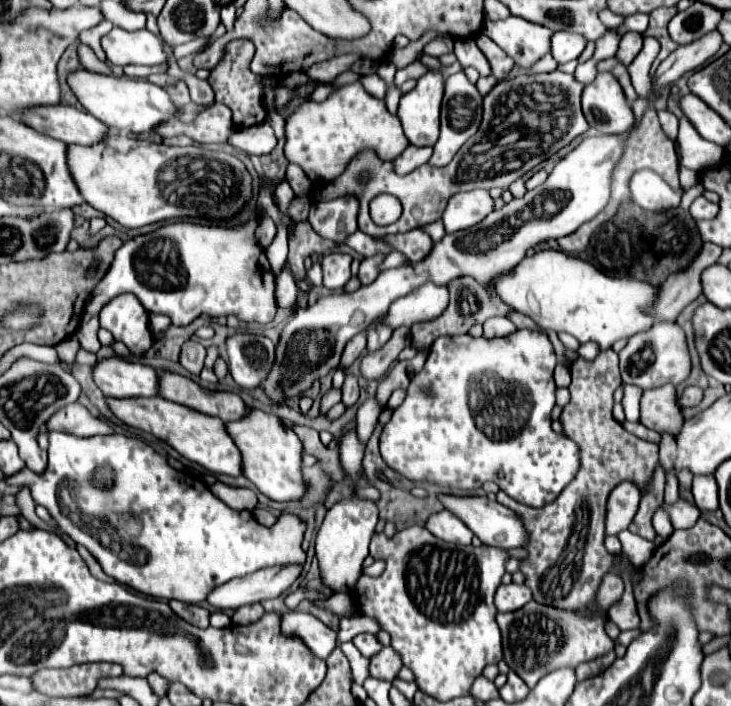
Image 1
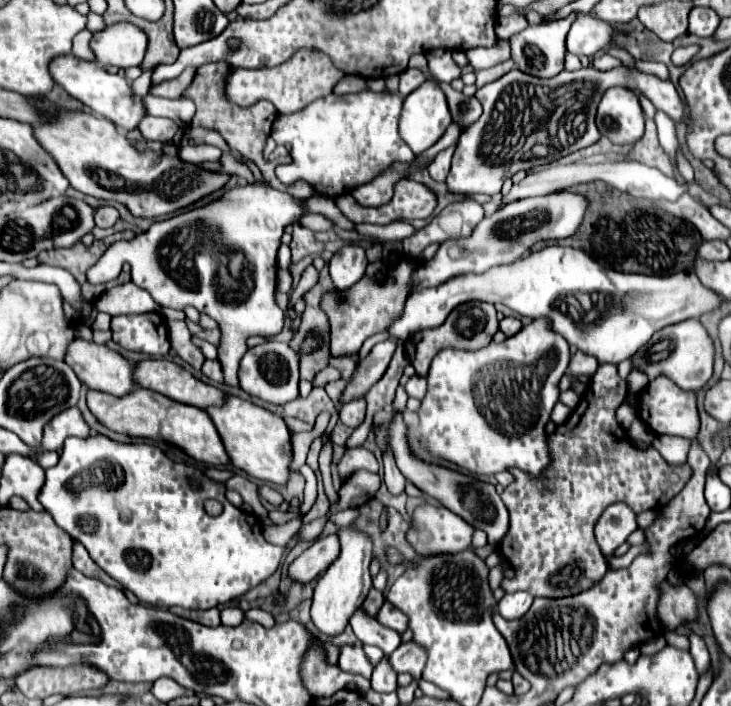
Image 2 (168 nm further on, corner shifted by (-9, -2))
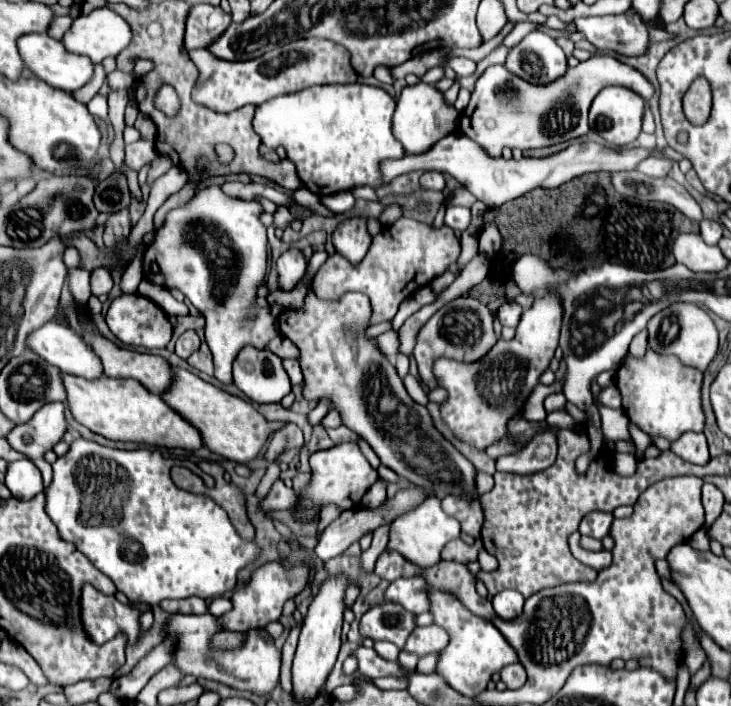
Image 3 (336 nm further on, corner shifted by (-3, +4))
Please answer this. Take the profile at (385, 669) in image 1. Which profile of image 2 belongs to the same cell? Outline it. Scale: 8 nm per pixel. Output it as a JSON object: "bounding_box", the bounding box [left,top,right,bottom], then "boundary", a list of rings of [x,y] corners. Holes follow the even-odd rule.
{"bounding_box":[390,641,426,679],"boundary":[[[416,641],[402,643],[390,655],[390,663],[398,673],[410,673],[414,679],[420,679],[426,667],[426,649]]]}

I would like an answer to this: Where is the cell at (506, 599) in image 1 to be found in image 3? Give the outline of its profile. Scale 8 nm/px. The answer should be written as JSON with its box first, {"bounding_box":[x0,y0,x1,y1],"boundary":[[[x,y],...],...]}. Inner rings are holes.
{"bounding_box":[492,589,524,619],"boundary":[[[504,589],[492,597],[492,605],[502,619],[514,619],[522,611],[524,597],[516,589]]]}

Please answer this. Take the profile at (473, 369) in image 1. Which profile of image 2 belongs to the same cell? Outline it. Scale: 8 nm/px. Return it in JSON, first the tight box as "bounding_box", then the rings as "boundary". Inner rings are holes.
{"bounding_box":[418,317,570,477],"boundary":[[[544,317],[524,325],[522,331],[508,337],[504,343],[490,343],[480,351],[444,349],[430,365],[428,393],[418,409],[418,429],[424,447],[470,473],[494,475],[508,467],[520,467],[534,477],[542,475],[550,463],[544,425],[550,421],[550,413],[558,401],[558,381],[566,373],[568,361],[570,353],[566,339],[558,335]]]}

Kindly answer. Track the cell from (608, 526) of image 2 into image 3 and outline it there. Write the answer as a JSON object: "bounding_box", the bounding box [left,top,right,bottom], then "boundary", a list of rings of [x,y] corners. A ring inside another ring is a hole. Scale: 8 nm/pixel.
{"bounding_box":[580,511,614,539],"boundary":[[[592,511],[592,515],[586,515],[580,523],[580,533],[582,535],[590,535],[594,539],[604,539],[610,533],[614,515],[612,513],[604,513],[604,511]]]}

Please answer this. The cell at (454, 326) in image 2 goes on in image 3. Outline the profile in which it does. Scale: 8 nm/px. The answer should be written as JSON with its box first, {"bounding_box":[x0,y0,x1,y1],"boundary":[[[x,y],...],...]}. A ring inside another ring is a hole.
{"bounding_box":[412,295,498,389],"boundary":[[[462,295],[462,297],[446,303],[440,311],[436,311],[426,321],[426,325],[422,325],[422,329],[418,331],[416,345],[412,351],[412,357],[416,359],[418,375],[420,375],[422,383],[426,383],[430,389],[436,387],[436,379],[432,375],[432,361],[436,357],[452,357],[458,361],[462,361],[462,359],[476,361],[476,359],[480,359],[480,355],[484,355],[484,351],[488,353],[488,349],[498,341],[492,321],[494,321],[494,317],[492,317],[490,309],[470,295]]]}

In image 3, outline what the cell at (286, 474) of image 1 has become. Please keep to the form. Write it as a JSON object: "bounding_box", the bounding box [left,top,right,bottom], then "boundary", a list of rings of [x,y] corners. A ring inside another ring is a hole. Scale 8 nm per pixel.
{"bounding_box":[162,367,288,463],"boundary":[[[174,367],[172,389],[166,391],[162,397],[184,419],[188,419],[192,425],[196,425],[200,429],[204,445],[210,451],[214,451],[214,453],[218,453],[224,459],[234,461],[234,463],[250,463],[252,459],[256,459],[260,455],[260,449],[266,445],[270,433],[288,424],[284,421],[266,421],[252,407],[252,403],[248,403],[236,395],[230,395],[230,393],[214,387],[212,383],[202,381],[200,377],[192,375],[190,371],[178,369],[178,367]]]}

